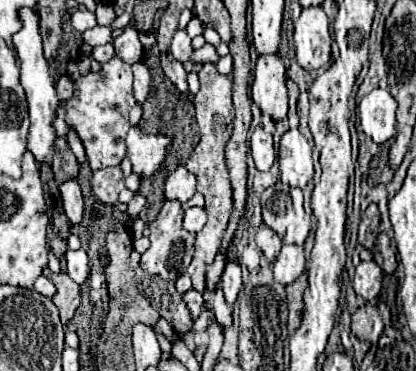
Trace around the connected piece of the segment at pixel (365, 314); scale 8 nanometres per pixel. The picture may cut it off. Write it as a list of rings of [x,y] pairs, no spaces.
[[[359,307],[351,315],[351,331],[359,341],[369,341],[375,345],[383,333],[383,321],[377,307]]]

